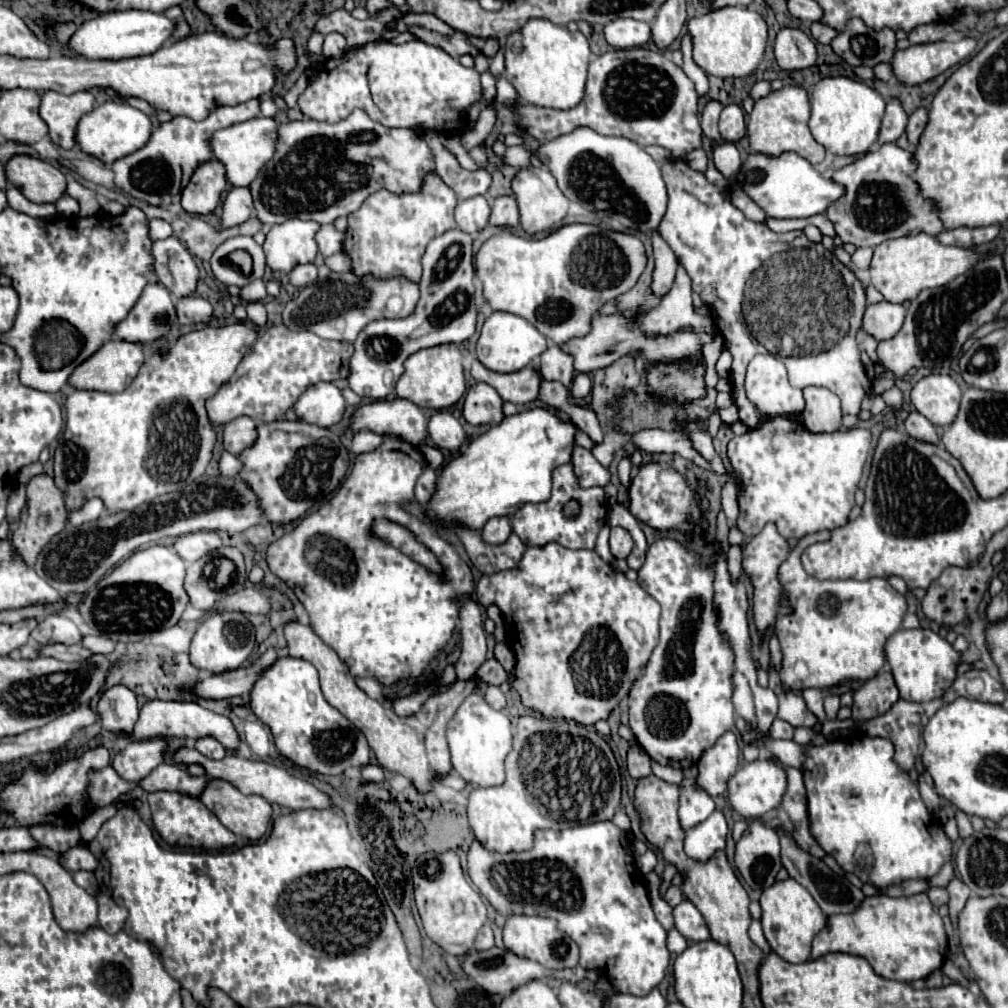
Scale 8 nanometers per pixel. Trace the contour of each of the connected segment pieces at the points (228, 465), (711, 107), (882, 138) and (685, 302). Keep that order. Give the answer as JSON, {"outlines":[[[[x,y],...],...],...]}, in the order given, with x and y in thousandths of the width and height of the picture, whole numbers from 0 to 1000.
{"outlines":[[[[222,448],[220,450],[220,456],[218,456],[218,470],[228,470],[228,474],[234,474],[236,468],[240,464],[240,458],[236,452],[228,450],[228,448]]],[[[702,99],[698,111],[696,111],[696,129],[702,137],[706,137],[708,141],[714,141],[714,133],[712,133],[712,115],[716,111],[716,103],[712,99]]],[[[885,97],[879,103],[879,113],[875,117],[875,125],[873,125],[873,135],[871,135],[871,143],[879,143],[879,141],[889,141],[889,137],[897,131],[899,127],[899,111],[893,103],[891,97]]],[[[677,264],[673,266],[669,284],[661,296],[657,296],[643,312],[641,312],[641,327],[645,331],[667,331],[669,327],[687,323],[690,327],[698,327],[702,331],[710,329],[710,321],[706,313],[694,313],[687,302],[687,280]]]]}

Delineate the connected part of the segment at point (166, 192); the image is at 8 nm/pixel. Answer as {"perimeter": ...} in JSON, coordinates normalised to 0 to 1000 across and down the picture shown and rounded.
{"perimeter":[[[254,97],[248,101],[240,101],[236,105],[216,105],[206,117],[202,117],[198,121],[188,119],[185,115],[175,115],[173,119],[159,123],[151,131],[151,135],[143,147],[135,149],[111,163],[111,169],[115,173],[113,181],[121,190],[125,190],[131,196],[143,198],[151,204],[167,204],[181,192],[183,181],[188,179],[190,171],[198,163],[210,159],[210,149],[206,143],[208,133],[212,133],[214,129],[218,129],[222,125],[244,121],[254,115],[258,115],[258,99],[254,99]]]}

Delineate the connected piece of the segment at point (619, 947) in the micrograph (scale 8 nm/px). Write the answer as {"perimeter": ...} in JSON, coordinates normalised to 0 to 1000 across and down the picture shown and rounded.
{"perimeter":[[[605,813],[562,823],[534,823],[534,827],[530,827],[530,841],[514,847],[486,845],[476,835],[470,835],[464,845],[464,867],[478,889],[498,909],[530,907],[550,911],[554,921],[575,938],[575,956],[581,962],[587,960],[601,966],[609,982],[621,982],[621,986],[643,986],[659,970],[665,954],[661,923],[647,905],[643,881],[629,859],[623,827]]]}

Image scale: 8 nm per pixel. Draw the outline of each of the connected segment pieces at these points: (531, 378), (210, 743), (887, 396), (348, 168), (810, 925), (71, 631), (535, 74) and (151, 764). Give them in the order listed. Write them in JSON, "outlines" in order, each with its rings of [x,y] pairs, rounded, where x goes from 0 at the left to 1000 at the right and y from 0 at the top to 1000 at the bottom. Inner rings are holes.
{"outlines":[[[[470,357],[468,373],[472,375],[472,379],[486,381],[496,391],[496,395],[500,399],[508,399],[508,401],[518,403],[520,399],[528,399],[534,393],[536,375],[528,363],[522,363],[514,369],[496,371],[496,369],[484,367],[476,357]]],[[[198,732],[198,734],[194,734],[194,744],[200,746],[202,750],[206,750],[206,752],[212,752],[212,754],[218,754],[218,752],[224,750],[222,740],[216,734],[212,734],[212,732]]],[[[887,383],[887,385],[881,385],[877,391],[875,391],[875,395],[877,395],[877,399],[881,401],[881,403],[885,403],[885,405],[891,405],[893,401],[895,401],[895,389]]],[[[351,109],[345,117],[327,123],[313,119],[280,121],[274,129],[274,149],[270,159],[258,167],[254,179],[248,183],[254,212],[262,222],[280,222],[288,216],[312,218],[315,222],[327,222],[335,214],[345,214],[373,188],[391,188],[393,192],[411,190],[419,185],[423,169],[431,167],[429,151],[419,135],[411,129],[387,129],[371,121],[361,109]]],[[[780,871],[756,885],[754,899],[756,899],[756,921],[764,940],[786,956],[800,954],[804,950],[806,931],[819,919],[819,909],[810,897],[810,893],[804,889],[804,885],[788,871]]],[[[52,609],[46,611],[42,617],[38,617],[38,621],[32,625],[30,629],[38,639],[79,639],[81,629],[77,625],[77,621],[62,611],[62,609]]],[[[528,18],[518,26],[518,30],[504,36],[500,44],[500,60],[500,75],[520,101],[538,107],[563,109],[577,99],[585,46],[575,30],[565,32],[563,28],[552,26],[546,20]]],[[[141,734],[129,736],[121,746],[111,754],[115,768],[127,776],[139,776],[145,772],[157,758],[161,758],[165,746],[163,734]]]]}

